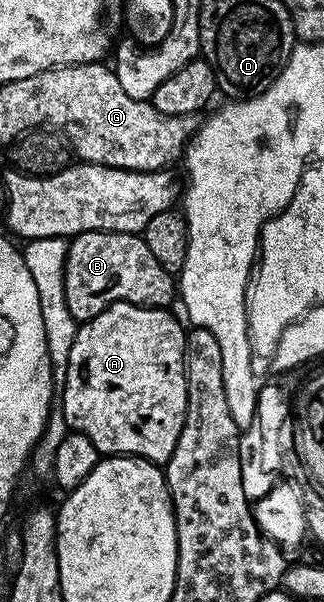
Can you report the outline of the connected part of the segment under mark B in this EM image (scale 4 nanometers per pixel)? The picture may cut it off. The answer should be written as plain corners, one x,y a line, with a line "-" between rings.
79,233
66,246
66,266
64,267
64,299
68,303
68,311
72,311
74,320
81,323
91,321
100,311
117,301
127,301
133,305
147,307
170,307
176,301
175,274
164,271
152,251
148,251
148,243
137,233

